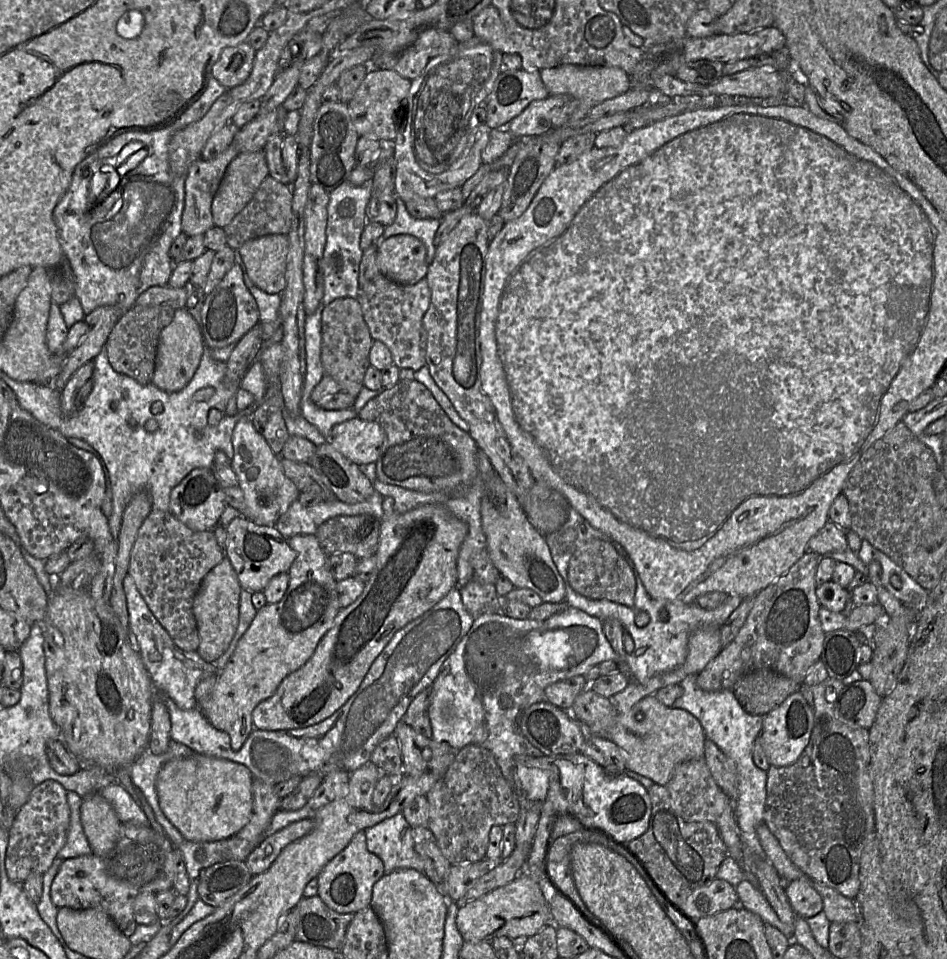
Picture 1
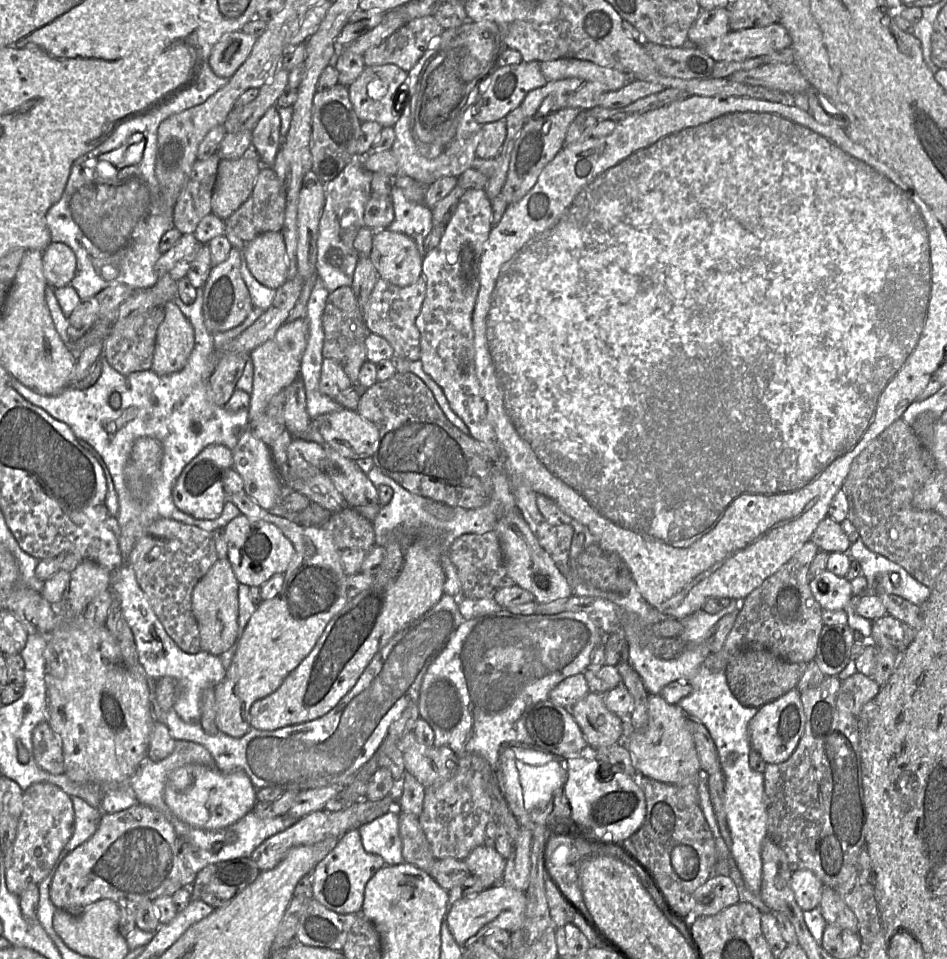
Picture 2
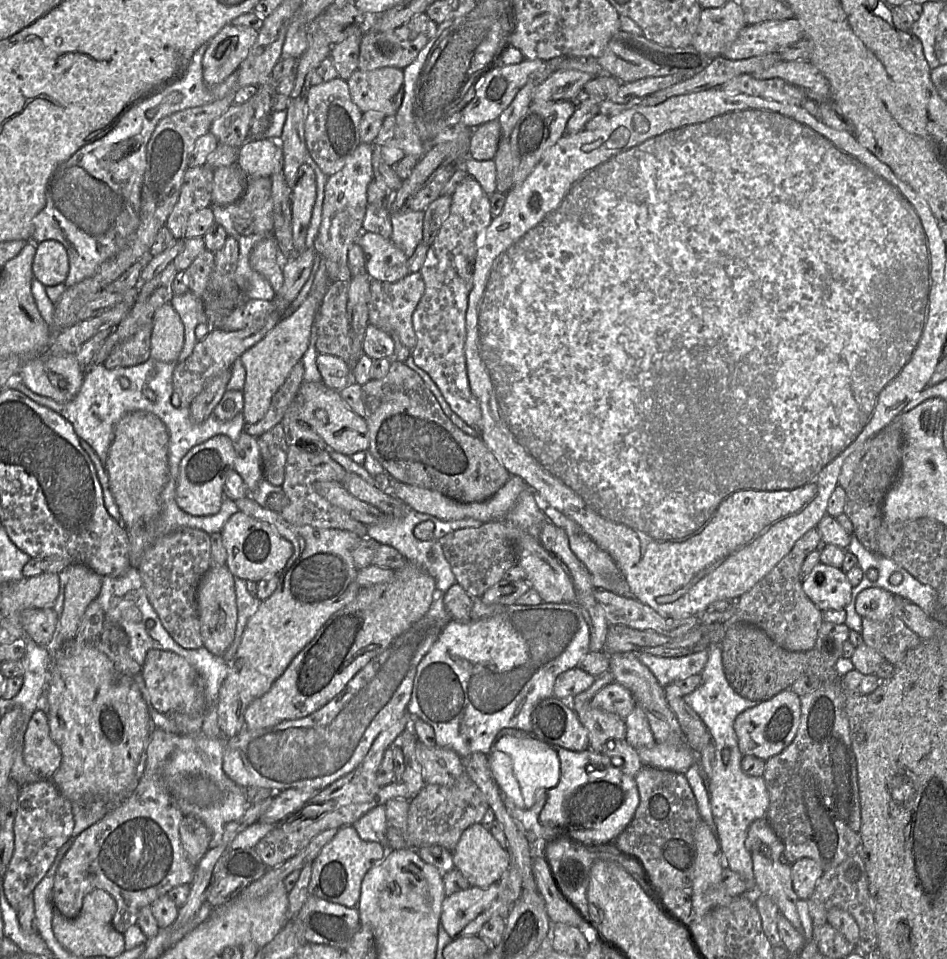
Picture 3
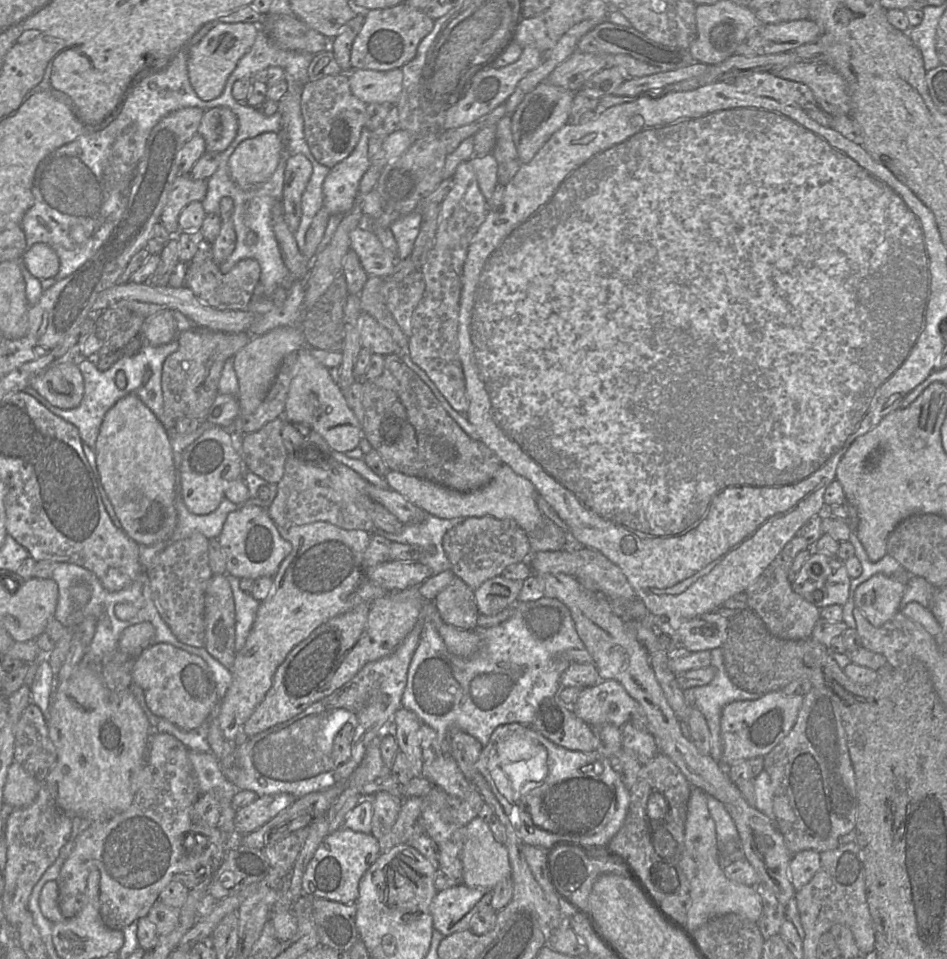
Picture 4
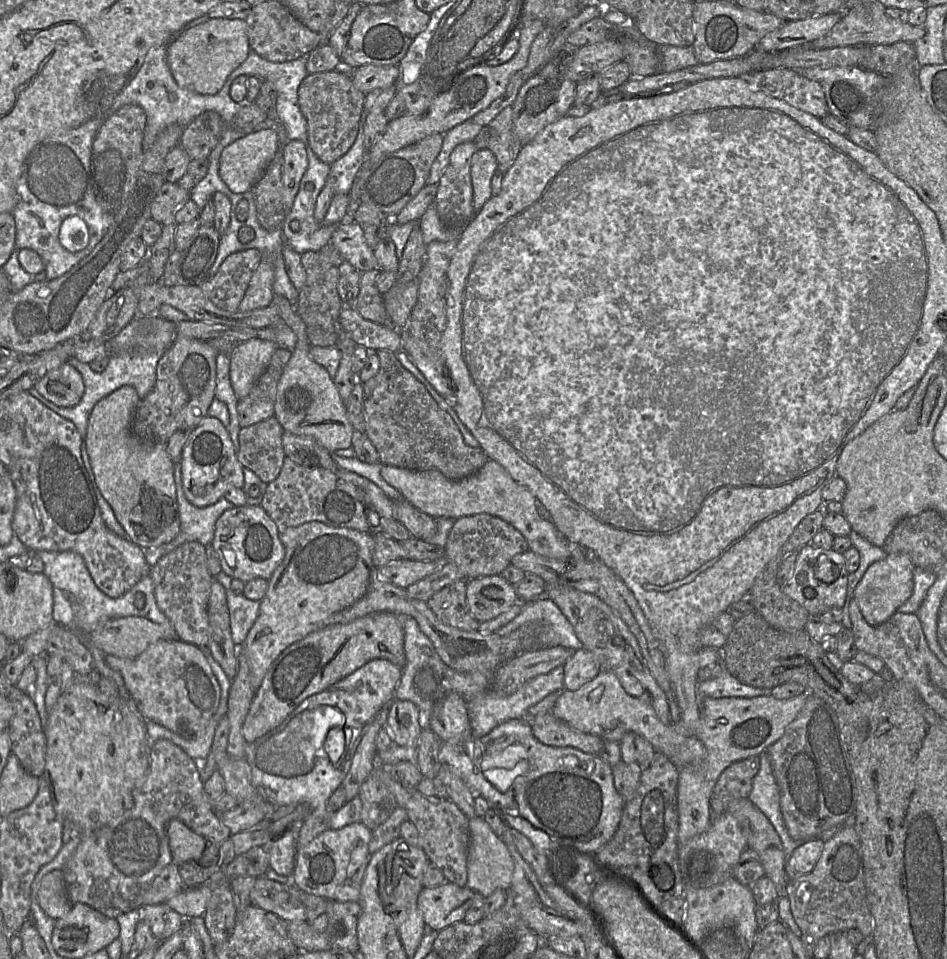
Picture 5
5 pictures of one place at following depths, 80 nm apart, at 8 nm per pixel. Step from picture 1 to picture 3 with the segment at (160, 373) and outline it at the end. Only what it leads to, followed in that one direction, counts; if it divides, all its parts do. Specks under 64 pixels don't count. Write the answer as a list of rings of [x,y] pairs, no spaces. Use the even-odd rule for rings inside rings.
[[[171,303],[159,307],[152,317],[151,358],[176,364],[184,346],[185,329]]]

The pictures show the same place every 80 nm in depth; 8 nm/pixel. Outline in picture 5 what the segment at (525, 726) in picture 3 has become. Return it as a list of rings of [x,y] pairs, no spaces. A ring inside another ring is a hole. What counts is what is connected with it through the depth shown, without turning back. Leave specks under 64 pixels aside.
[[[539,597],[523,603],[522,611],[511,622],[496,631],[499,635],[508,635],[527,623],[540,626],[539,646],[551,648],[561,646],[578,650],[583,648],[573,626],[560,608],[549,598]],[[405,615],[406,639],[404,643],[404,651],[406,656],[406,666],[403,669],[401,679],[395,692],[395,699],[408,700],[416,704],[420,711],[431,713],[434,706],[445,697],[448,693],[456,692],[463,697],[466,702],[468,715],[472,727],[472,735],[475,737],[483,737],[487,735],[497,725],[510,720],[525,718],[527,710],[536,703],[543,700],[546,696],[554,691],[564,689],[564,664],[559,665],[546,674],[538,675],[525,682],[513,694],[508,696],[499,696],[491,689],[491,682],[494,671],[472,671],[459,672],[446,665],[438,653],[436,652],[431,640],[420,630],[415,619]]]

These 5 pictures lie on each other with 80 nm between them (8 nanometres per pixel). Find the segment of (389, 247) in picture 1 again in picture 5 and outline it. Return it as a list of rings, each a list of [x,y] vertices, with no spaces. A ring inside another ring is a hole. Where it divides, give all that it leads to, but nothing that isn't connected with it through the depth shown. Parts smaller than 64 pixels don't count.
[[[358,223],[336,226],[330,243],[338,249],[345,261],[360,272],[378,270],[378,262],[365,239],[363,228]]]

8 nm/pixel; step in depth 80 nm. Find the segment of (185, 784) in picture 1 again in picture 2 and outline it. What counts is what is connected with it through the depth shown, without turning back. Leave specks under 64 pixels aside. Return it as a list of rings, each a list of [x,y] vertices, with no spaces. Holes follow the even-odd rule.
[[[186,764],[170,772],[165,780],[164,800],[171,812],[189,826],[226,829],[251,812],[257,802],[257,789],[244,771],[224,773],[216,767]]]

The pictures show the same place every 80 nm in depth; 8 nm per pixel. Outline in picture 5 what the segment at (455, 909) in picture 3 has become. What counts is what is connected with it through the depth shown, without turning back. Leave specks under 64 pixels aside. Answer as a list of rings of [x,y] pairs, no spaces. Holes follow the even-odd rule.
[[[450,881],[436,887],[424,887],[418,896],[417,907],[426,925],[439,932],[453,923],[464,921],[474,892]]]

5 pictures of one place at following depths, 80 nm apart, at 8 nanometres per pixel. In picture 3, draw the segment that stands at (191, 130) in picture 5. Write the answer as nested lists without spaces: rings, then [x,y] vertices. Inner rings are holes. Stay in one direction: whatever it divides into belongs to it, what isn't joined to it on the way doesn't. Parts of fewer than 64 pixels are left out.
[[[252,97],[242,104],[232,104],[226,112],[219,118],[213,121],[209,132],[211,132],[217,139],[218,144],[226,144],[230,146],[241,146],[250,136],[250,126],[254,118],[254,107],[252,104]]]

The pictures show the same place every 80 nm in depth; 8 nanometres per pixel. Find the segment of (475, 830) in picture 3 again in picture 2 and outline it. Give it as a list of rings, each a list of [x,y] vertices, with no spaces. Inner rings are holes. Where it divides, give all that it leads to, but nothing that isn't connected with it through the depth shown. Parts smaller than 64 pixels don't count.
[[[485,843],[473,849],[464,862],[471,875],[479,877],[486,887],[492,887],[502,883],[506,860],[494,846]]]

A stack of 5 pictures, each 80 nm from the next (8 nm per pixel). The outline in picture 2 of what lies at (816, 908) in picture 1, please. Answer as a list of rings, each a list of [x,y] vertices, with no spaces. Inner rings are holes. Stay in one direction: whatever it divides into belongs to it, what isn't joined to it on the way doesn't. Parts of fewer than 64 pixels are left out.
[[[806,869],[793,871],[791,888],[801,910],[807,911],[819,907],[823,883],[813,872]]]

